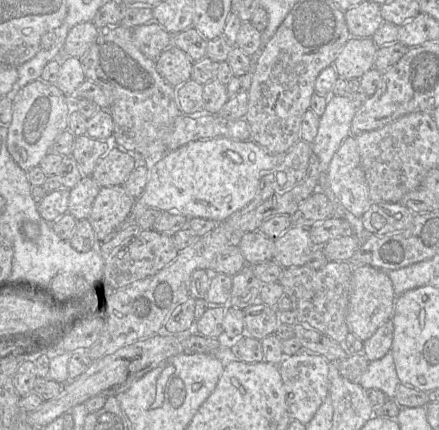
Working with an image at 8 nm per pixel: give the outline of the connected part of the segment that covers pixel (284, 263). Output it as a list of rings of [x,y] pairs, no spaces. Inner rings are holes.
[[[292,226],[275,239],[273,260],[283,268],[303,266],[315,248],[309,228]]]

